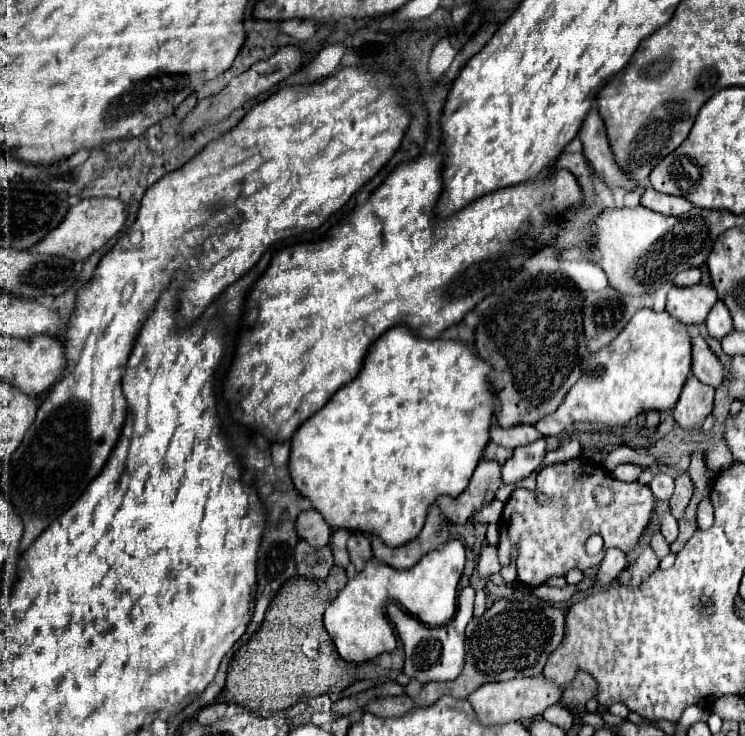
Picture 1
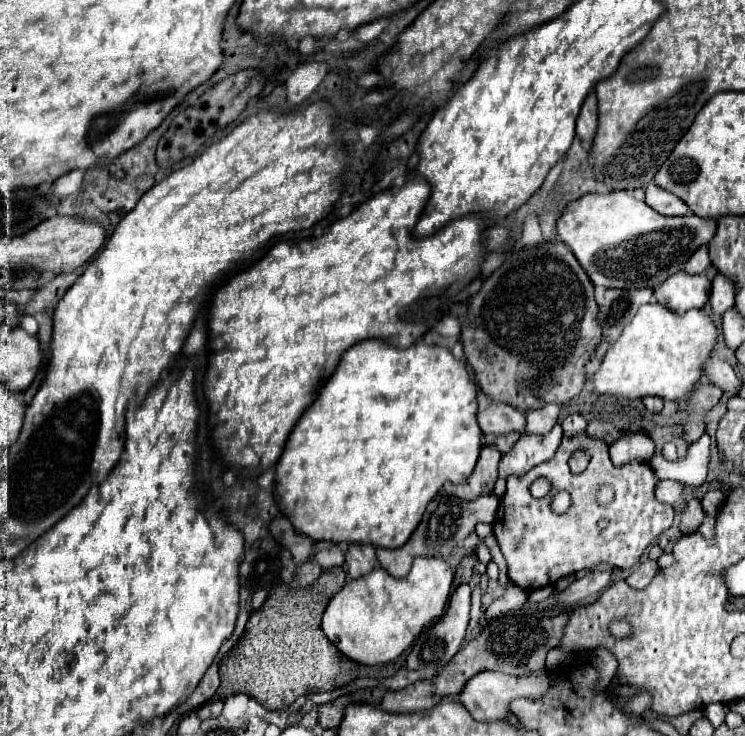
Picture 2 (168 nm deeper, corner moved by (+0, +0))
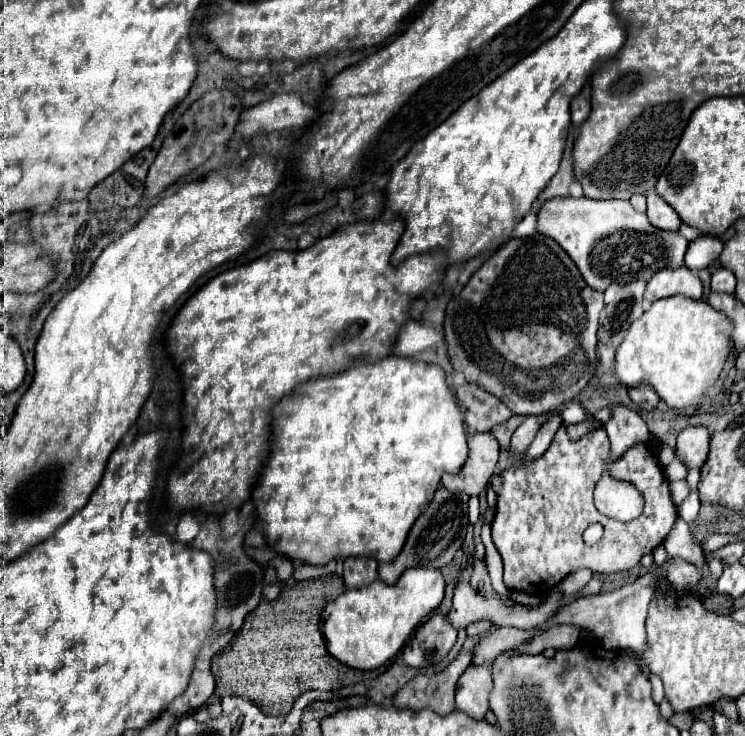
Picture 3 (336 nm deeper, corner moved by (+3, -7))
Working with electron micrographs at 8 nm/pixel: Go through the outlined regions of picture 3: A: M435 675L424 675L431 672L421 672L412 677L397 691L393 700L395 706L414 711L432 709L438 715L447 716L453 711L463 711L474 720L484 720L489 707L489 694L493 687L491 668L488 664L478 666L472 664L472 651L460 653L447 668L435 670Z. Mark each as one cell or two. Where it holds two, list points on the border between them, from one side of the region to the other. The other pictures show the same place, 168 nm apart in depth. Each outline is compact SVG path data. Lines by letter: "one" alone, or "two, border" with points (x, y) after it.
A: two, border (471, 663), (460, 674), (455, 683), (453, 699), (456, 709)

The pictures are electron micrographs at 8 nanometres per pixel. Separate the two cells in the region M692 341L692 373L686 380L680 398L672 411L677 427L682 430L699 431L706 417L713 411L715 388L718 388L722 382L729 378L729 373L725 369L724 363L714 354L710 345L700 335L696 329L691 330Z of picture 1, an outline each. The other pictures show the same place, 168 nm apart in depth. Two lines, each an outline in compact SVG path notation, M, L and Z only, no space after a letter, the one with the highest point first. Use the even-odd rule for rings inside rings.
M696 329L691 330L692 341L692 373L700 382L718 388L729 378L724 363L714 354L710 345Z
M694 375L689 376L672 411L677 427L699 431L713 411L714 393L713 386L700 382Z

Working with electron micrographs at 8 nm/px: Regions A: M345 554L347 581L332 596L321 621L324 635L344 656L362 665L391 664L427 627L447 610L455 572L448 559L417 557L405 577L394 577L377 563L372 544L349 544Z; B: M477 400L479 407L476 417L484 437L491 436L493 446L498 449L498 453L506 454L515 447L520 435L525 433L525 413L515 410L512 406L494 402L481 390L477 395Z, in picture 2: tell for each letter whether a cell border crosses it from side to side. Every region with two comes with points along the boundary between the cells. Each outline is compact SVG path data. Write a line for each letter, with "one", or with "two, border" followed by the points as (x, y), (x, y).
A: two, border (377, 566), (364, 576), (347, 579)
B: two, border (519, 435), (516, 432), (511, 432), (493, 434), (491, 436)

